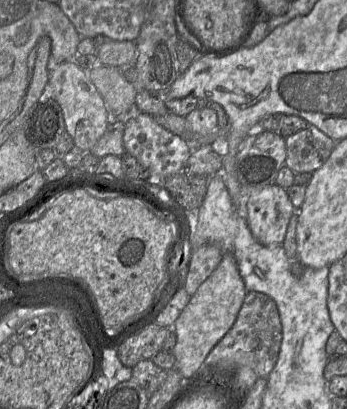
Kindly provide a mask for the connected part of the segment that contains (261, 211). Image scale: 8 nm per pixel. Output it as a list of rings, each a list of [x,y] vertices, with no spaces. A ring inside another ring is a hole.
[[[275,183],[252,190],[247,202],[251,232],[264,245],[282,245],[294,207],[286,189]]]

